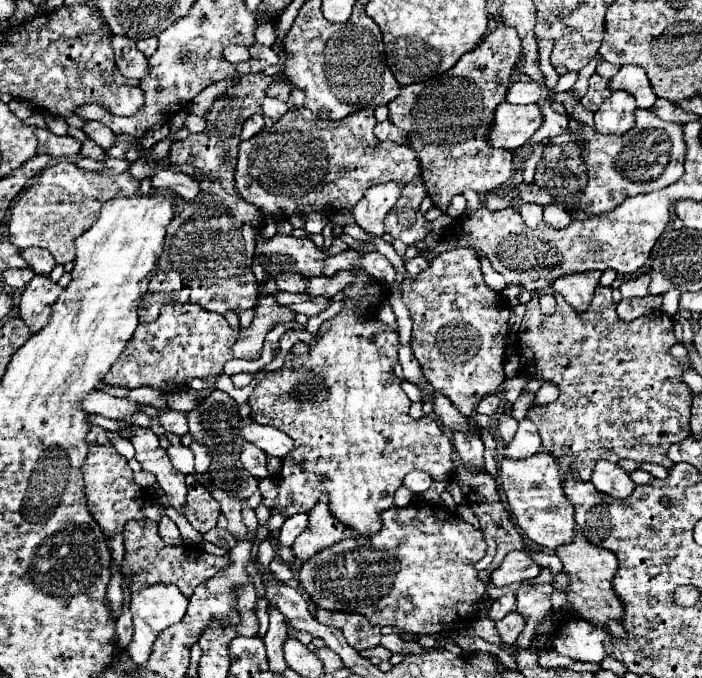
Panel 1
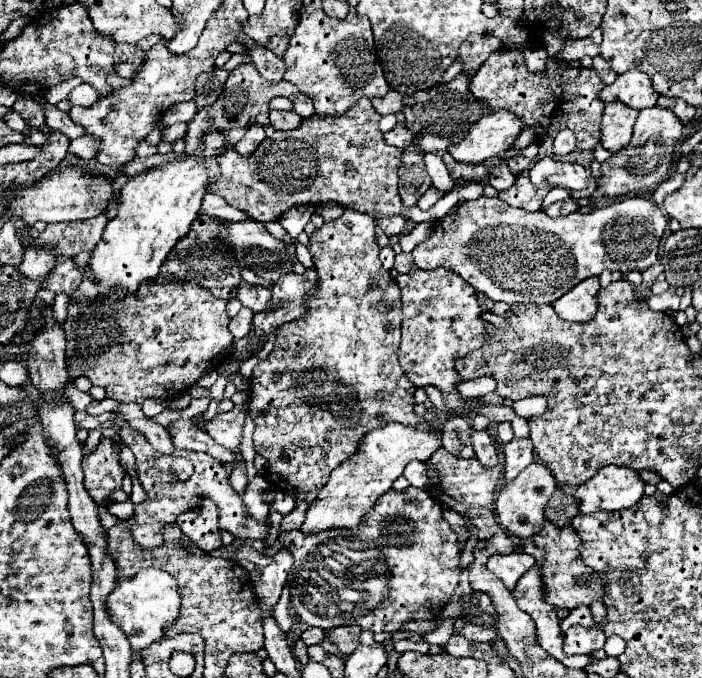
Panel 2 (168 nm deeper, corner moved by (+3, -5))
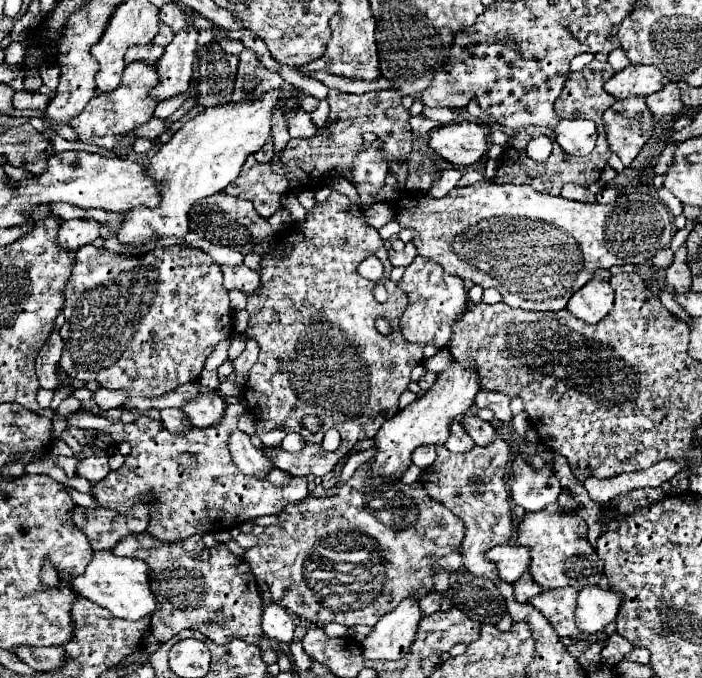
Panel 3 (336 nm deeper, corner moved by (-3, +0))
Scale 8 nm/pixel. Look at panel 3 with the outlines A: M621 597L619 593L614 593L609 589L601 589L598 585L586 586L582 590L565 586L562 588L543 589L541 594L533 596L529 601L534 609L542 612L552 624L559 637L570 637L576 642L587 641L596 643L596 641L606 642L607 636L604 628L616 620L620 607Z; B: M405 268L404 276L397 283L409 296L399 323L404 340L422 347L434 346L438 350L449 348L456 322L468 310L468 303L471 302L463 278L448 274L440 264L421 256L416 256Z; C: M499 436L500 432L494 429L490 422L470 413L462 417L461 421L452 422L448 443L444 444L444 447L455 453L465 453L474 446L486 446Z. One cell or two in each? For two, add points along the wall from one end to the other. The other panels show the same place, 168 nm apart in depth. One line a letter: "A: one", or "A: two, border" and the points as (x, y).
A: two, border (578, 592), (574, 607), (575, 627), (587, 634), (603, 631)
B: one
C: two, border (461, 421), (464, 430), (477, 444)

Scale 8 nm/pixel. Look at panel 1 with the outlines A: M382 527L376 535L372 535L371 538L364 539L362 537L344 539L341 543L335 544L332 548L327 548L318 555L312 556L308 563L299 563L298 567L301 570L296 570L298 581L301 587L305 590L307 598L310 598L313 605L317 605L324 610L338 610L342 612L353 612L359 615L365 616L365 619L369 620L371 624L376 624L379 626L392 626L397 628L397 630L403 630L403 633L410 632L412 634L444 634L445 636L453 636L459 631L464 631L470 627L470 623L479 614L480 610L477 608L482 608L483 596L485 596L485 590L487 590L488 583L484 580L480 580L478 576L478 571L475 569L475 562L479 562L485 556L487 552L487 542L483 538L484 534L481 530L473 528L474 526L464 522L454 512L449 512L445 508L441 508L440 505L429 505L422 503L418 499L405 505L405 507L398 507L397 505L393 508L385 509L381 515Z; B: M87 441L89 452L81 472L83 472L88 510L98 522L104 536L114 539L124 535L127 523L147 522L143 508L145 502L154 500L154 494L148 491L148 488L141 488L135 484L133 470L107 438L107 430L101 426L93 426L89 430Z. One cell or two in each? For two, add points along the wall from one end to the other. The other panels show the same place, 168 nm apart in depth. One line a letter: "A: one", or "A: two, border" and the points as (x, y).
A: one
B: one

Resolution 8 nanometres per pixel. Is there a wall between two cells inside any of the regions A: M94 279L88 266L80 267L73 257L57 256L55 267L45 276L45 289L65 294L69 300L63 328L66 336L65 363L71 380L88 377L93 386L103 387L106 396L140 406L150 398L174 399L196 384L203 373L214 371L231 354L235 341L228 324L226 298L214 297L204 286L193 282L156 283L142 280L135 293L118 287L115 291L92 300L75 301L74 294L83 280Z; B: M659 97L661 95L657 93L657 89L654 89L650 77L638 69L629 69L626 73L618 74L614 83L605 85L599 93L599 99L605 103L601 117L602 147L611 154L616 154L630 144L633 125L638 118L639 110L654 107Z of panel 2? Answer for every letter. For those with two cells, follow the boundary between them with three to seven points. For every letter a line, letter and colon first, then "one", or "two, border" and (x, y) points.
A: one
B: two, border (605, 104), (618, 101), (638, 110)

